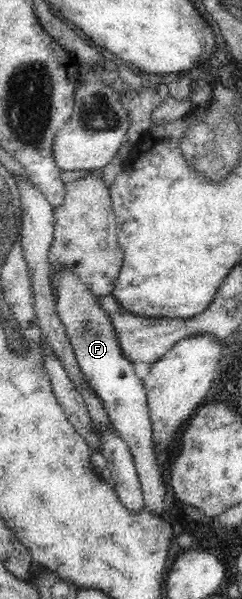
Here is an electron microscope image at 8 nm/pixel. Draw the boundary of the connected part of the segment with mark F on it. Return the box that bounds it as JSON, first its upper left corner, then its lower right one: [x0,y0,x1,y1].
[51,267,168,518]

